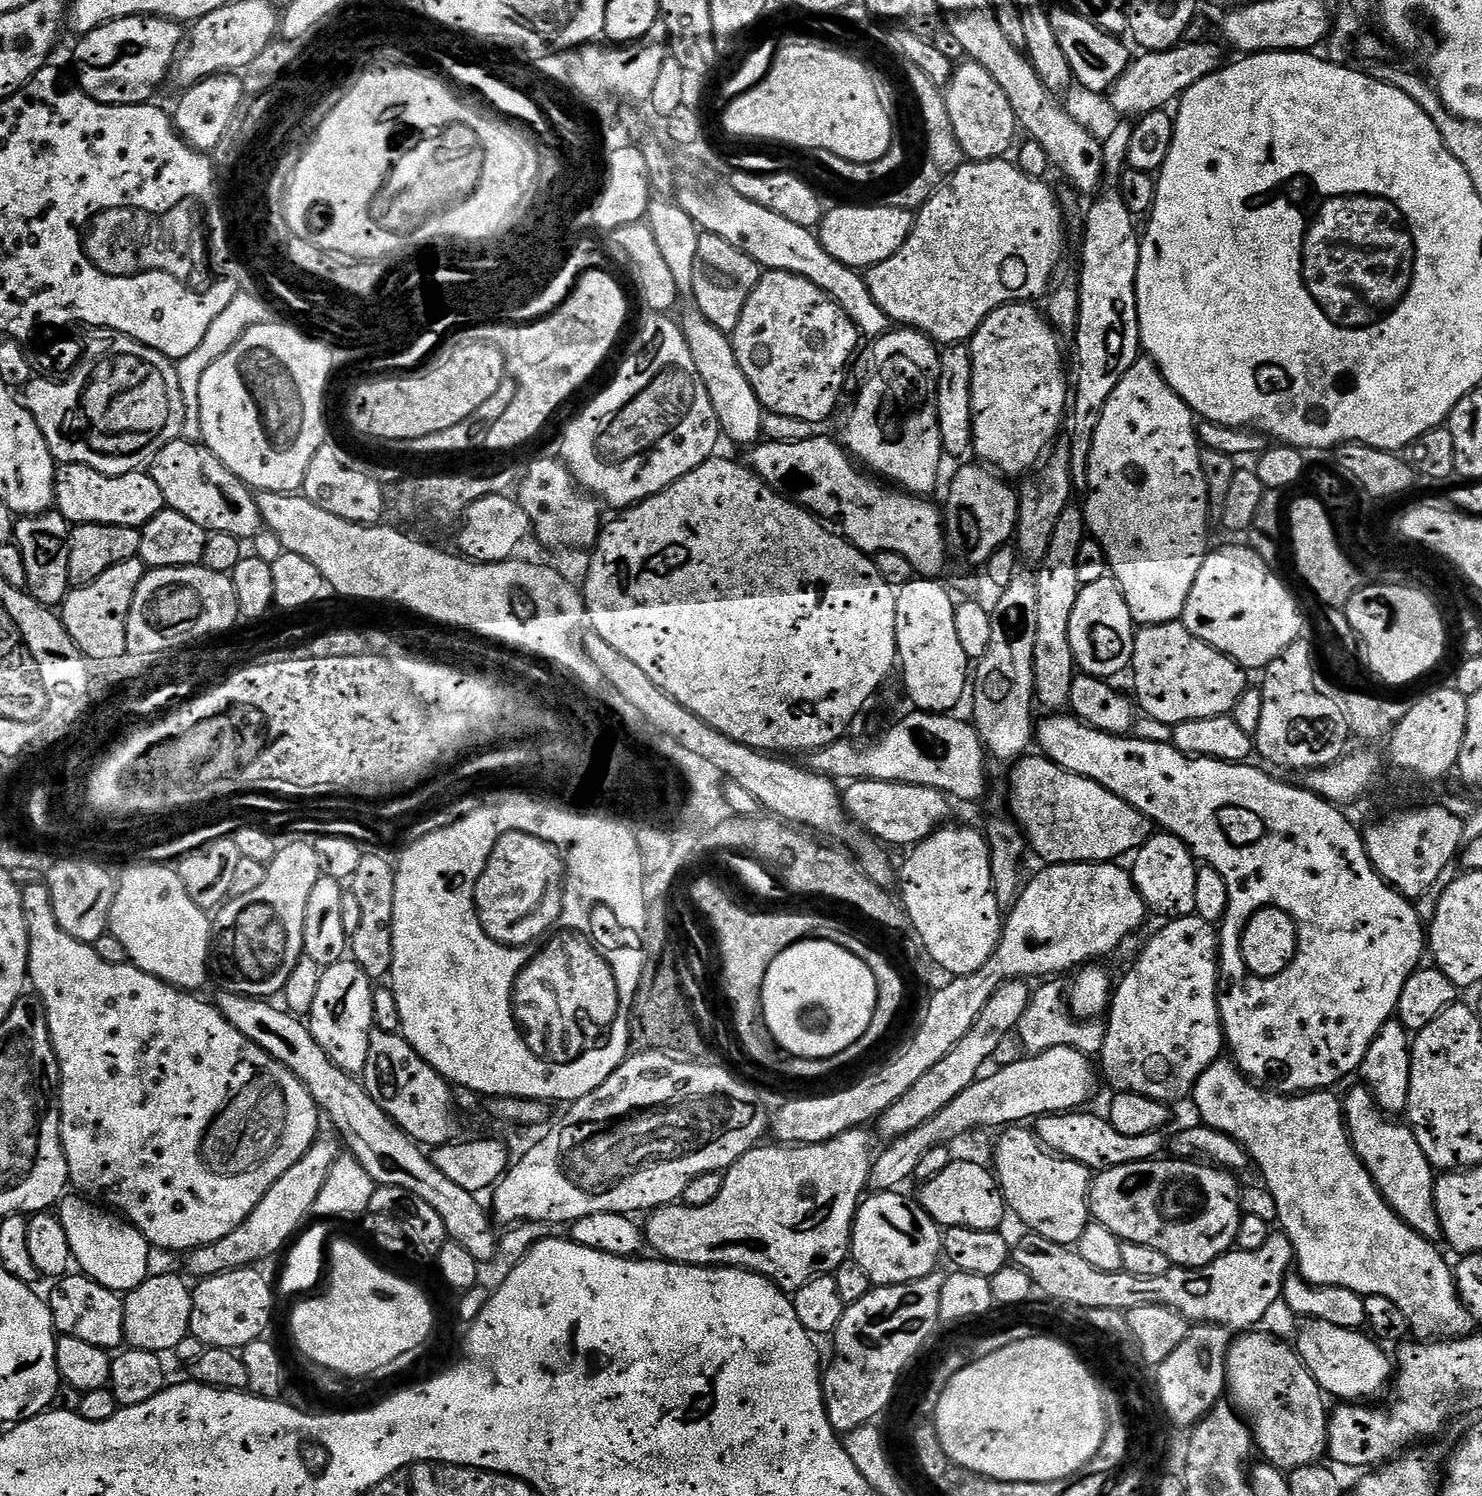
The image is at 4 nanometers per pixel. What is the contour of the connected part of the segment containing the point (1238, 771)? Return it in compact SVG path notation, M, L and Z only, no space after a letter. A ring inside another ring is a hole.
M1048 714L1043 717L1045 720L1035 725L1034 728L1034 740L1038 745L1040 743L1039 751L1043 755L1047 756L1048 759L1052 760L1057 764L1059 768L1064 768L1068 772L1073 772L1078 774L1082 778L1090 778L1094 782L1098 782L1098 786L1102 786L1106 790L1110 790L1114 794L1118 794L1118 798L1122 798L1126 802L1130 802L1130 806L1134 806L1134 810L1138 810L1144 816L1145 820L1152 821L1153 825L1157 829L1170 832L1172 835L1177 836L1179 840L1192 851L1192 855L1196 857L1197 861L1203 862L1207 867L1218 870L1218 874L1222 874L1222 878L1226 882L1226 890L1228 891L1228 909L1224 915L1224 919L1218 928L1218 935L1220 937L1220 1022L1224 1025L1224 1039L1226 1041L1227 1047L1232 1048L1232 1053L1230 1053L1231 1059L1234 1061L1237 1068L1248 1077L1249 1080L1255 1082L1260 1086L1267 1086L1271 1091L1278 1092L1281 1094L1303 1094L1305 1092L1318 1092L1321 1090L1331 1089L1332 1084L1336 1084L1339 1080L1344 1080L1348 1075L1355 1073L1359 1069L1361 1062L1366 1058L1366 1050L1370 1050L1370 1046L1374 1042L1374 1038L1382 1030L1382 1026L1387 1022L1387 1020L1393 1019L1396 1016L1396 1007L1398 1006L1398 998L1402 994L1402 986L1406 986L1406 982L1410 977L1412 977L1413 972L1417 971L1421 967L1420 955L1425 955L1426 952L1426 928L1420 925L1420 916L1416 913L1416 908L1409 897L1403 896L1402 893L1397 892L1392 885L1385 882L1384 879L1380 877L1380 873L1372 867L1370 858L1368 857L1368 851L1364 848L1364 838L1361 829L1355 828L1346 817L1343 816L1341 809L1335 804L1331 804L1328 800L1323 800L1322 797L1316 796L1313 792L1309 792L1307 788L1303 786L1297 786L1295 788L1292 784L1283 784L1280 780L1271 780L1266 773L1260 768L1251 768L1251 763L1248 762L1229 762L1226 760L1209 760L1207 758L1193 758L1188 756L1185 752L1179 752L1176 745L1173 743L1159 744L1154 741L1144 741L1137 738L1133 738L1128 734L1113 734L1111 732L1103 732L1097 728L1092 728L1089 724L1085 724L1083 720L1077 720L1075 716L1071 714ZM1275 909L1277 913L1289 916L1296 920L1300 920L1300 936L1297 938L1297 942L1300 943L1300 960L1296 960L1296 964L1291 966L1286 966L1285 968L1279 969L1275 974L1269 974L1263 976L1261 980L1252 980L1252 976L1248 976L1248 972L1244 972L1244 963L1240 961L1240 943L1242 943L1242 938L1244 937L1244 931L1246 926L1250 922L1250 918L1257 914L1263 913L1265 910Z

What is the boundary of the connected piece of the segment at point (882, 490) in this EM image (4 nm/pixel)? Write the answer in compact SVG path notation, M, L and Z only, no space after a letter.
M813 434L808 440L798 442L760 442L751 452L750 467L763 484L770 486L780 496L795 500L801 508L827 522L860 552L902 554L902 558L910 562L913 573L920 578L939 577L939 572L950 564L948 544L944 540L944 518L941 509L937 505L935 508L931 499L913 496L895 486L889 486L875 475L862 470L861 465L846 451L843 443L836 441L835 444L828 436Z

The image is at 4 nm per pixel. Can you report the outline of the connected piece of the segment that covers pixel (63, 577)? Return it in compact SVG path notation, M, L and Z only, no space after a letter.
M49 510L40 516L21 516L14 524L14 543L22 550L22 563L26 565L26 589L47 608L55 609L63 605L70 591L68 586L68 566L70 563L70 546L68 533L70 525L61 512Z

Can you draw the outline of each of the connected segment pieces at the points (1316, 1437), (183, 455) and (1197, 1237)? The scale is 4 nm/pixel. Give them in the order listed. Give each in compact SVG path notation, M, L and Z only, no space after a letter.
M1248 1330L1243 1334L1237 1335L1233 1339L1231 1348L1228 1349L1228 1379L1226 1381L1226 1392L1230 1397L1231 1403L1234 1405L1237 1412L1246 1421L1249 1428L1252 1430L1255 1447L1258 1449L1265 1461L1273 1467L1281 1470L1291 1470L1301 1468L1307 1464L1314 1464L1325 1459L1328 1451L1328 1418L1330 1415L1329 1405L1324 1405L1326 1401L1326 1393L1320 1388L1320 1383L1315 1380L1310 1374L1310 1370L1300 1360L1300 1356L1296 1353L1295 1347L1291 1343L1283 1344L1280 1340L1275 1340L1268 1332L1260 1332L1261 1330Z
M181 438L162 446L162 450L158 450L158 454L154 454L150 461L150 474L154 482L158 482L158 490L162 490L165 505L178 514L186 514L190 522L198 522L198 526L205 528L209 534L225 532L231 536L253 538L262 531L260 511L256 506L253 489L240 481L212 451L199 443Z
M1175 1158L1143 1160L1126 1166L1114 1166L1099 1173L1093 1179L1092 1190L1088 1193L1088 1207L1093 1221L1106 1230L1114 1230L1118 1239L1129 1244L1154 1246L1162 1250L1166 1258L1178 1268L1201 1268L1213 1264L1225 1252L1233 1251L1238 1226L1240 1225L1239 1184L1233 1173L1223 1168L1213 1168L1211 1164L1195 1164L1192 1160Z

